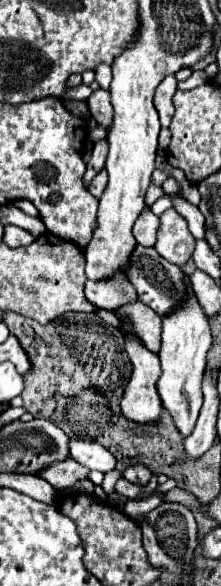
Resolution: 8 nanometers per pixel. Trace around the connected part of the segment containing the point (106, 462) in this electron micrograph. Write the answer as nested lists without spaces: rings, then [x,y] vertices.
[[[70,440],[70,458],[80,462],[82,466],[90,470],[110,472],[116,468],[116,458],[100,444],[96,442],[84,442],[84,440]]]

